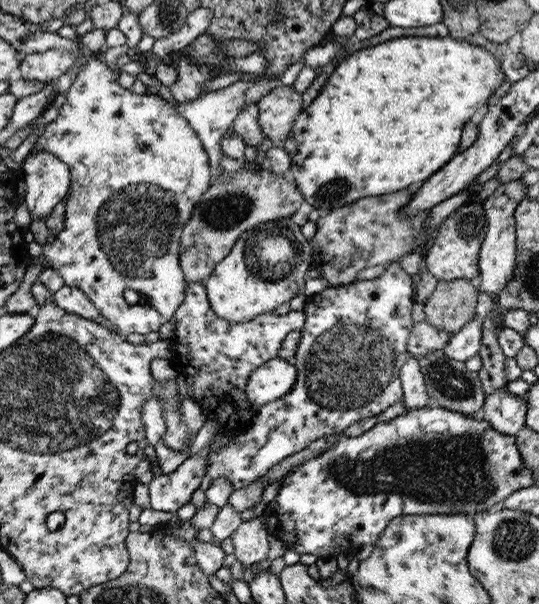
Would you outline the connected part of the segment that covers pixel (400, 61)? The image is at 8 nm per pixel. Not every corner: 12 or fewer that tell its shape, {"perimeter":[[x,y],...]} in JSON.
{"perimeter":[[480,45],[348,55],[282,148],[320,217],[424,182],[507,80]]}

